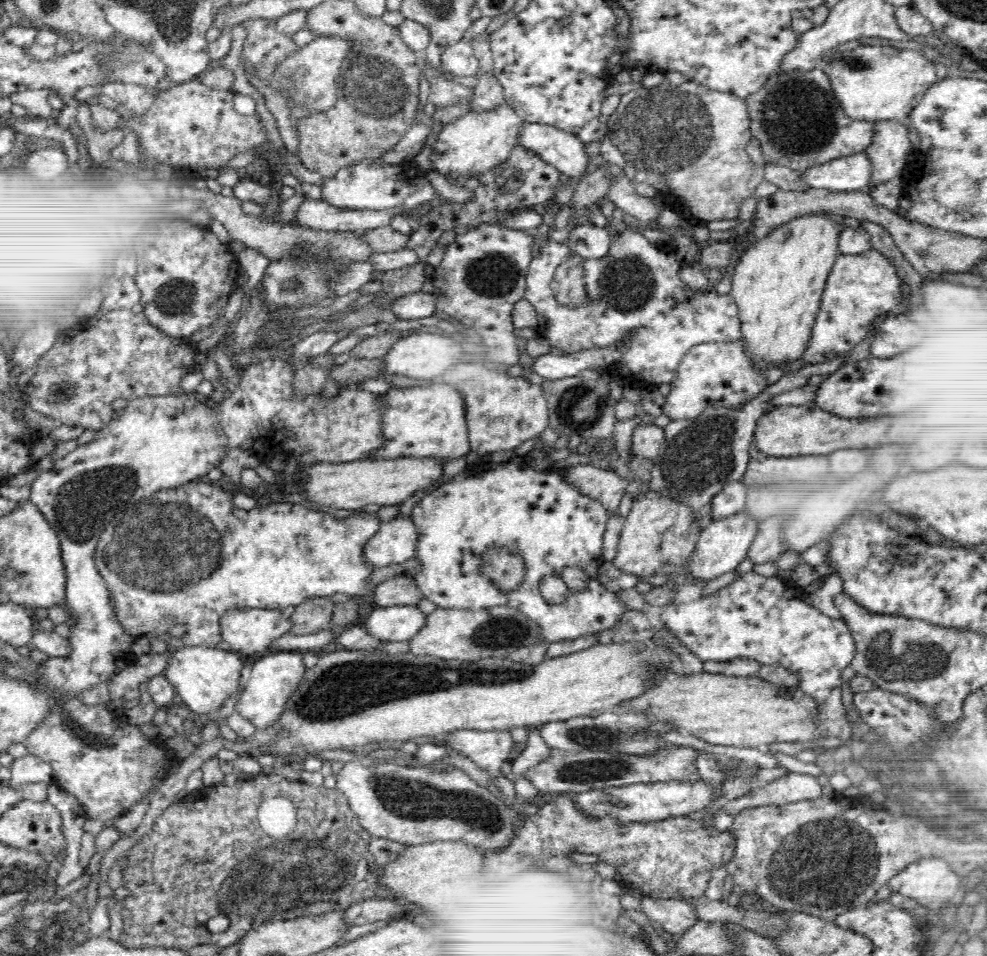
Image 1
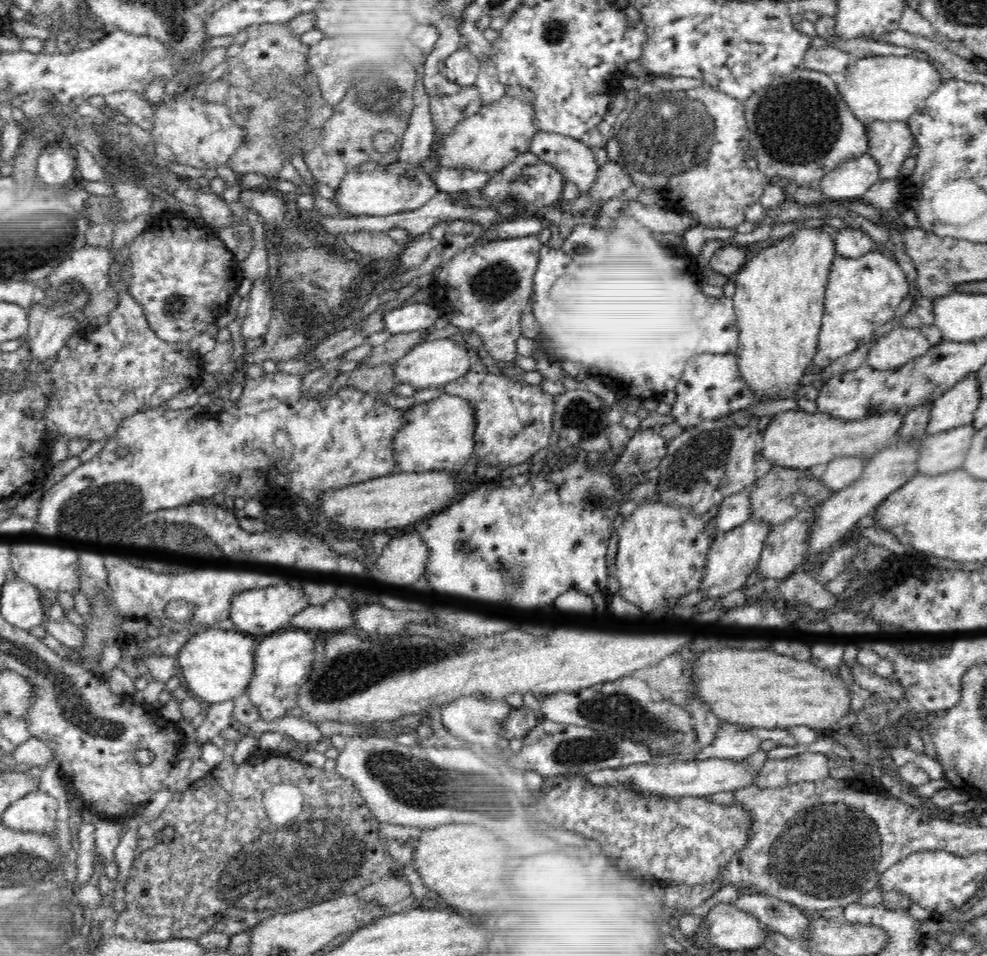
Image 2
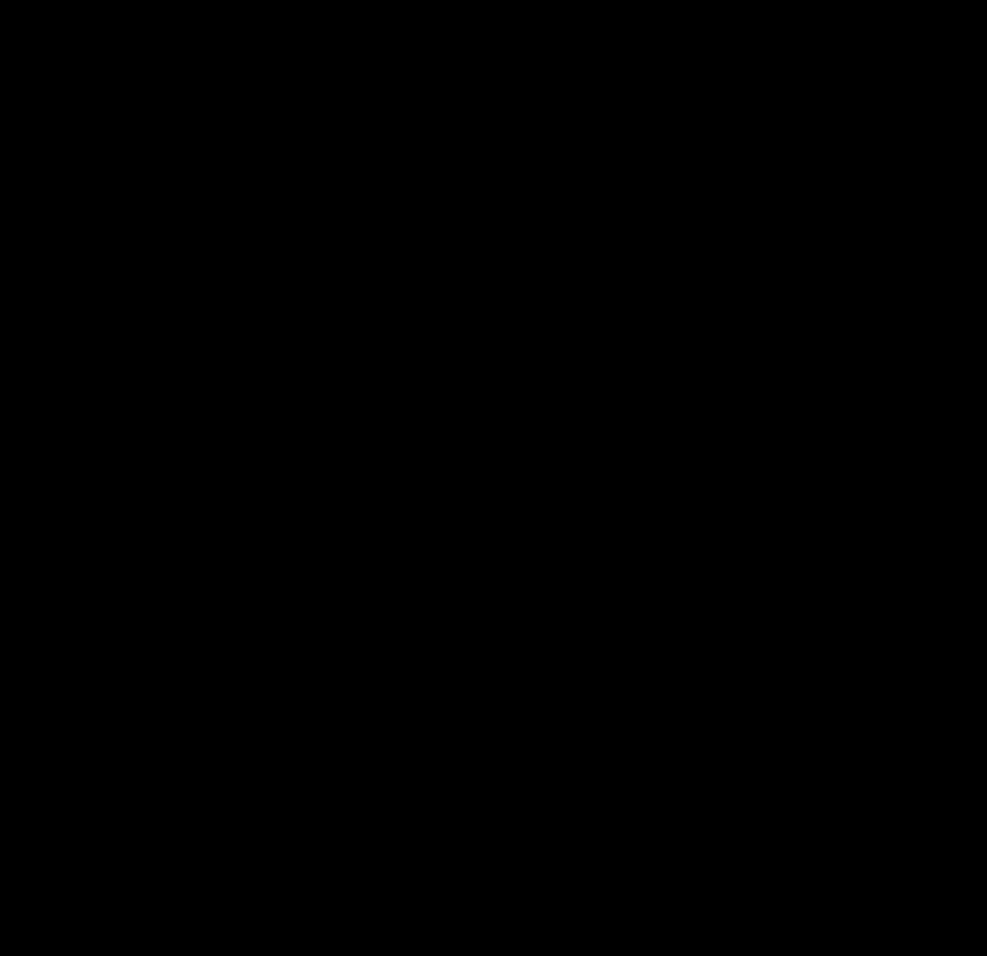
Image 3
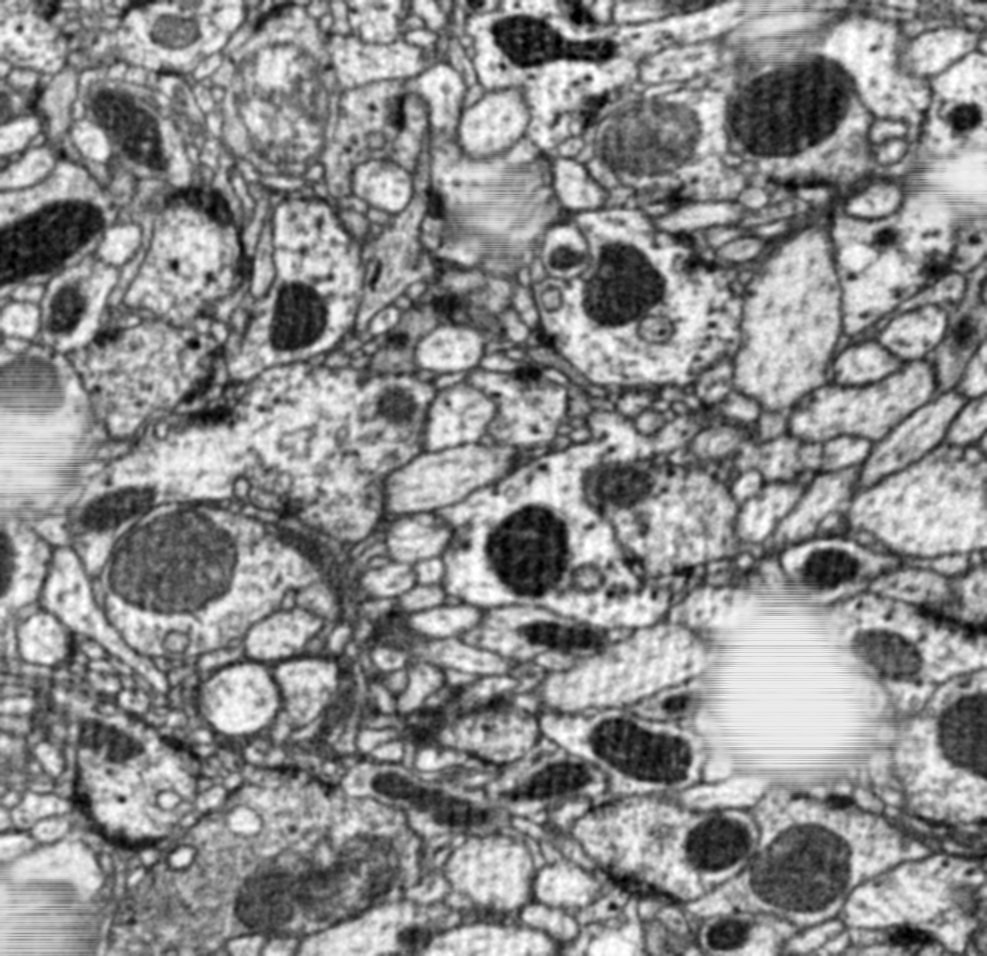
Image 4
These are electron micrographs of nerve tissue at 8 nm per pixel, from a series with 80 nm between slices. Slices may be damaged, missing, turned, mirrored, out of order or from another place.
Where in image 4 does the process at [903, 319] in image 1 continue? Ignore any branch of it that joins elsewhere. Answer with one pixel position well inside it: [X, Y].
[918, 333]

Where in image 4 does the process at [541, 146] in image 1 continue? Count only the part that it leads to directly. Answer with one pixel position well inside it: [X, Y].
[575, 189]

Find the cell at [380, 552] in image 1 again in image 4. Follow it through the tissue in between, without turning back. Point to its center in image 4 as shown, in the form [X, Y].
[417, 537]

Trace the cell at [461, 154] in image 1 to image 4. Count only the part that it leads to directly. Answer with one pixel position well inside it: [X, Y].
[492, 127]

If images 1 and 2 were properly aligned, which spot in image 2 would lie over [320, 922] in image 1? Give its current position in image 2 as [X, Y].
[321, 912]

